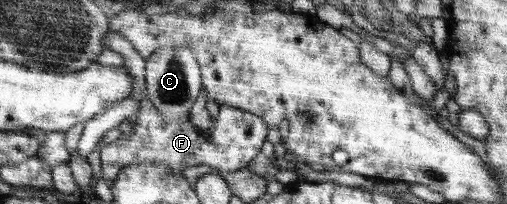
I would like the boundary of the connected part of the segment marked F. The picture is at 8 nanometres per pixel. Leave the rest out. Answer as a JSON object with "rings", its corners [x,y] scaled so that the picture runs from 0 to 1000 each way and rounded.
{"rings":[[[217,152],[217,167],[209,167],[203,186],[203,225],[223,255],[235,255],[247,289],[237,338],[247,343],[264,392],[264,412],[260,412],[264,441],[256,471],[276,510],[272,559],[258,569],[270,598],[266,647],[254,672],[241,652],[231,691],[215,701],[199,730],[199,863],[213,912],[239,848],[239,833],[254,809],[284,794],[321,799],[337,819],[345,853],[361,853],[377,814],[410,804],[416,824],[446,848],[487,819],[487,804],[511,755],[511,725],[527,667],[527,627],[523,627],[515,564],[471,525],[436,515],[432,564],[422,578],[422,613],[412,652],[371,588],[325,598],[304,505],[296,495],[294,446],[288,436],[288,289],[272,260],[272,245],[266,245],[256,191]]]}

